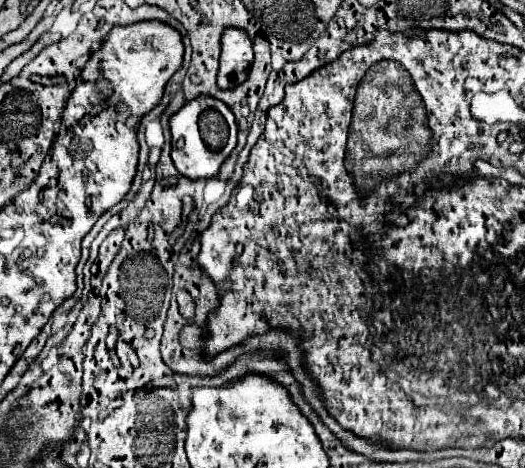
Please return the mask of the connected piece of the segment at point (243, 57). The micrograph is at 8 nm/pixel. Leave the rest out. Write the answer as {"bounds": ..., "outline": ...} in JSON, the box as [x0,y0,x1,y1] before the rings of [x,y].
{"bounds":[217,28,253,88],"outline":[[[225,28],[221,36],[221,56],[217,86],[233,88],[247,78],[253,62],[253,42],[241,28]]]}

